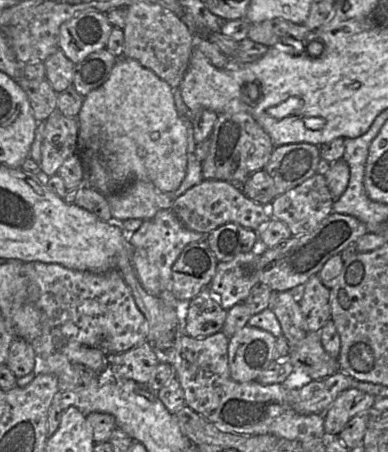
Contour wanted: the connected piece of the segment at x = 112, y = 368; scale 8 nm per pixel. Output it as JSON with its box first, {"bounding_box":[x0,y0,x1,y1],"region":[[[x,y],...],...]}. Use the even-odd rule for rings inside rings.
{"bounding_box":[101,341,158,384],"region":[[[145,341],[126,352],[108,354],[107,368],[101,375],[103,380],[130,379],[147,384],[158,364],[156,354]]]}

